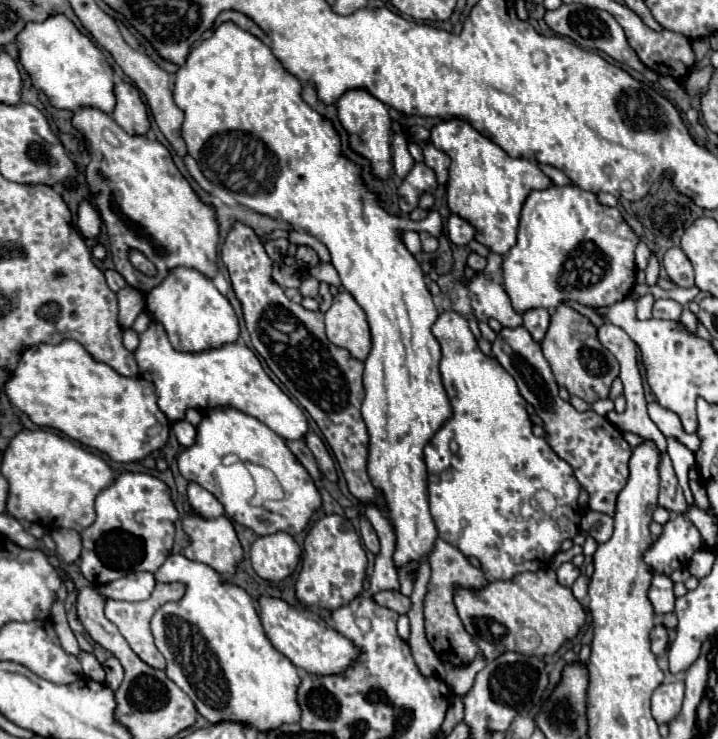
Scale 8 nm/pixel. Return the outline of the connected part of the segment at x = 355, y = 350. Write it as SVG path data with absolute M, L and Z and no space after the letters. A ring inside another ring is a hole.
M338 292L326 316L326 336L332 344L346 348L354 358L364 360L370 352L370 330L366 314L350 294Z

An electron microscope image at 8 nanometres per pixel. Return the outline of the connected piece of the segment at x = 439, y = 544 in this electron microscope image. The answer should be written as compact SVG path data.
M436 538L434 548L430 552L430 566L432 566L432 578L428 584L428 592L424 598L424 620L426 620L426 636L430 646L436 650L436 654L442 660L448 660L452 664L468 664L476 658L476 646L474 642L470 642L470 636L466 634L466 630L462 630L462 622L454 610L454 602L452 602L452 588L454 584L460 584L464 588L478 588L486 584L486 578L482 574L480 568L472 566L470 560L452 544L448 544L442 538Z

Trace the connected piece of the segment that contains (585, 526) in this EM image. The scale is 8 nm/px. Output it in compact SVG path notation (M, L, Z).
M588 510L582 516L582 520L580 520L580 530L584 530L598 544L602 544L602 542L608 542L610 540L610 536L612 536L612 524L614 524L614 520L610 516Z

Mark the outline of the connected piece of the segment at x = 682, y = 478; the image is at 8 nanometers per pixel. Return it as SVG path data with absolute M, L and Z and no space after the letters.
M668 438L668 456L670 456L672 464L674 464L678 482L682 486L682 490L684 490L684 496L686 496L686 502L694 506L694 496L692 496L692 490L690 490L690 484L688 484L688 468L694 464L694 452L690 452L676 438Z

